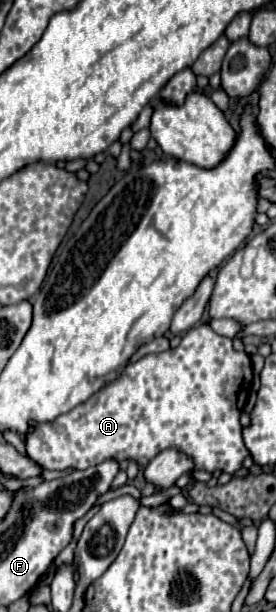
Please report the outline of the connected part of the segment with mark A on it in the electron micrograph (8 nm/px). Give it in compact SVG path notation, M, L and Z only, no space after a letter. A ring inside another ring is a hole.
M210 325L192 327L184 333L176 349L152 353L136 363L130 363L122 375L94 393L88 401L60 415L50 423L30 421L32 431L26 435L26 453L44 469L86 469L104 459L134 459L138 465L148 465L154 455L168 447L176 447L194 459L196 469L234 473L242 467L248 455L242 441L240 411L246 403L252 385L252 363L244 351L232 347L232 339L222 337Z

